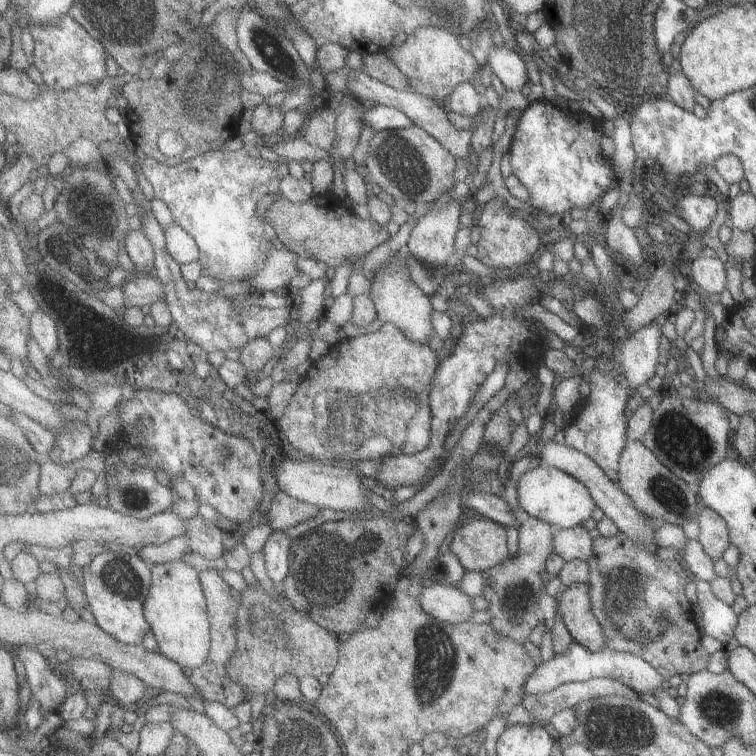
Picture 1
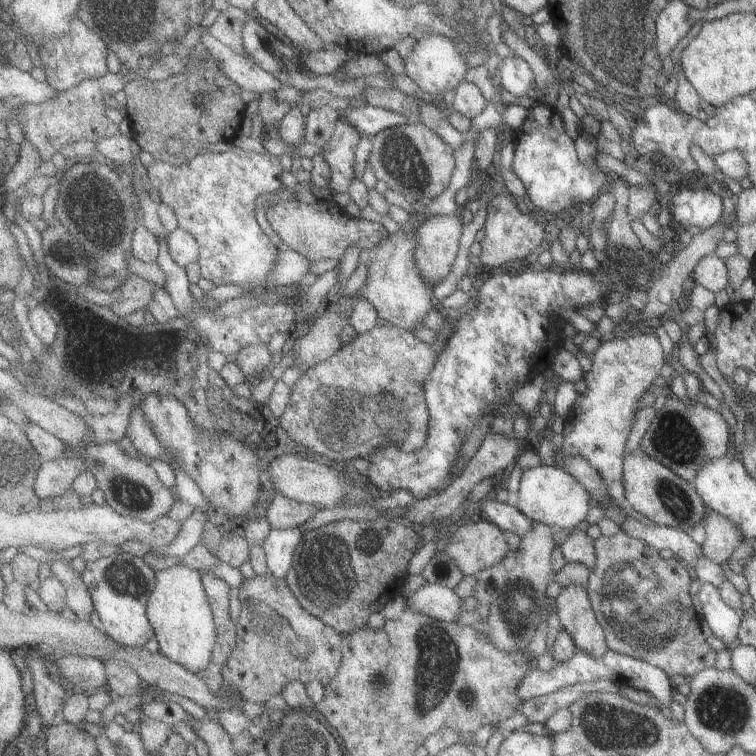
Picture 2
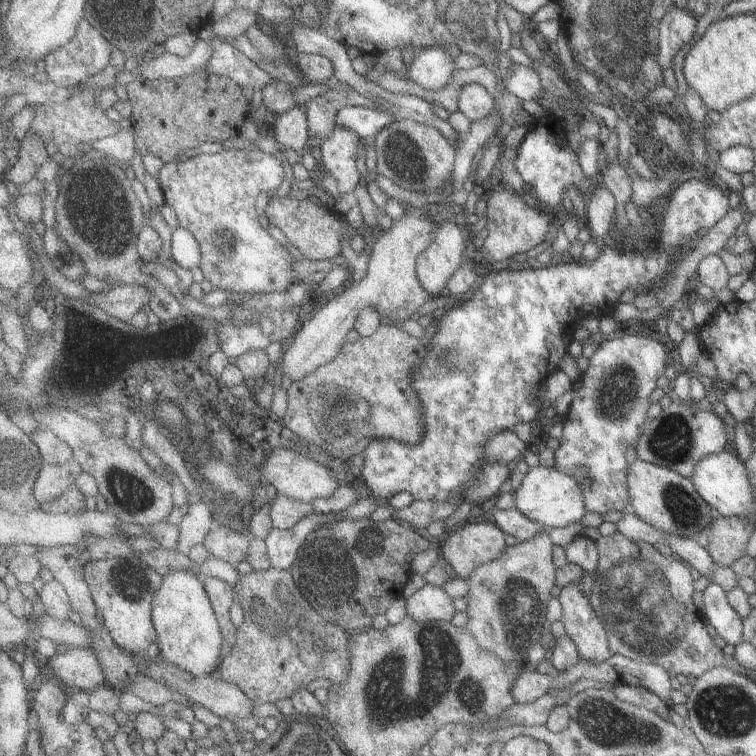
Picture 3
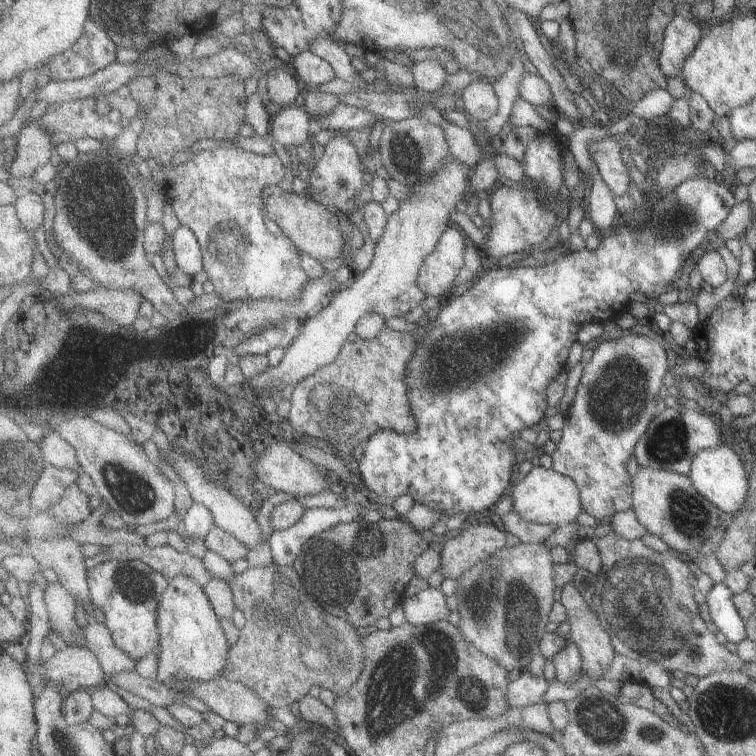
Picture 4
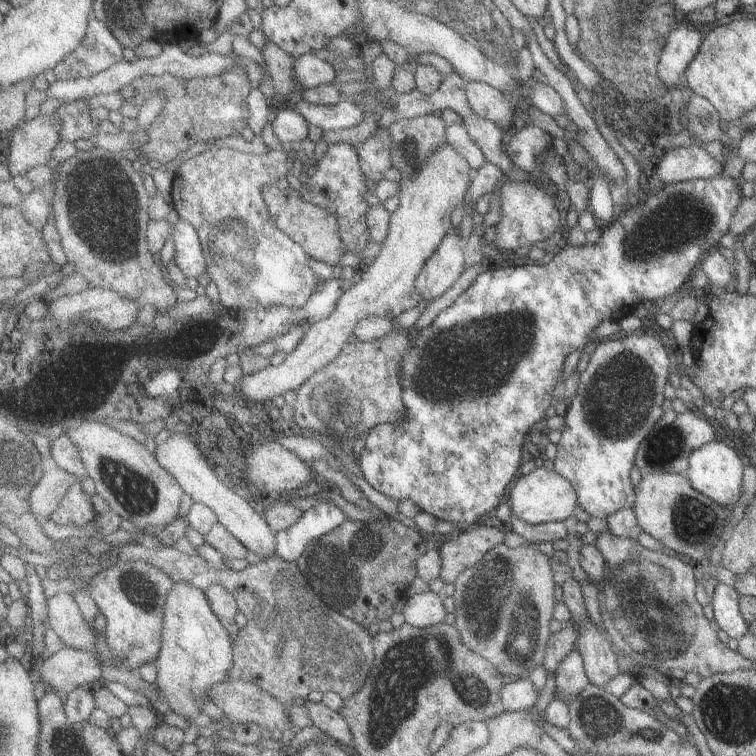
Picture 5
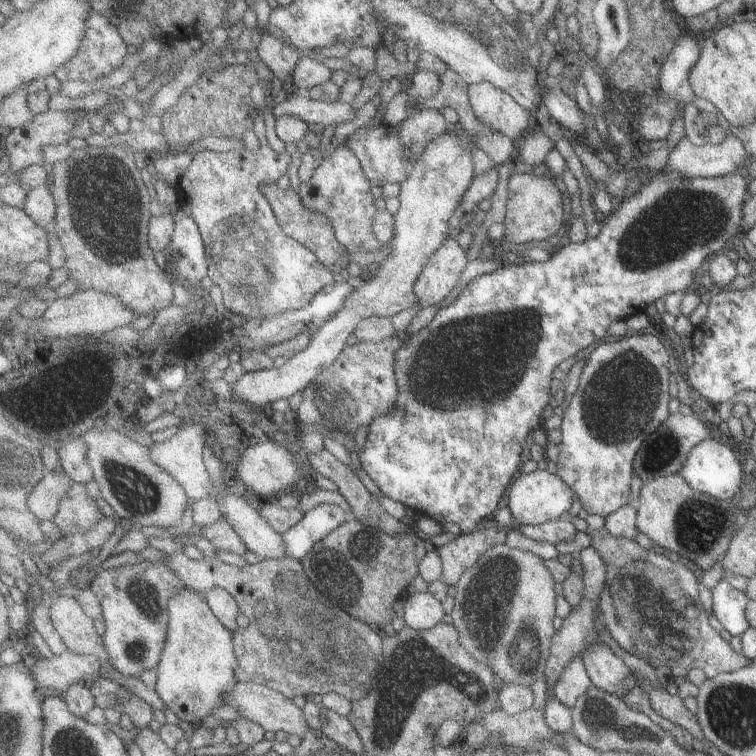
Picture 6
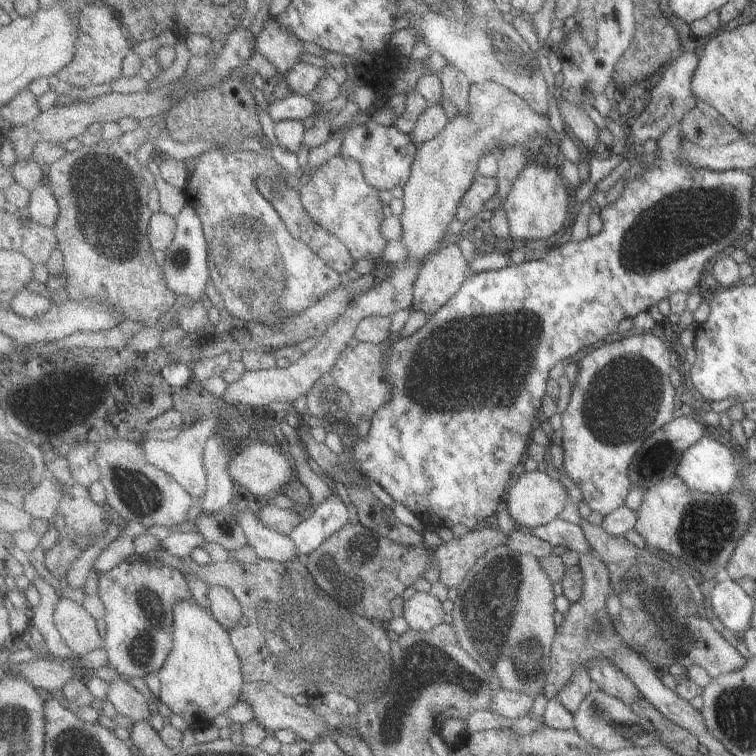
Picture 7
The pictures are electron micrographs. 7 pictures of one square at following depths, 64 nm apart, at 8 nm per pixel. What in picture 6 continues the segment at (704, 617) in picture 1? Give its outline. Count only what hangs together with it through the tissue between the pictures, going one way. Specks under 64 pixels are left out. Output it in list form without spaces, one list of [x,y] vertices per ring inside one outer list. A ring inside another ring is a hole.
[[[721,580],[711,592],[713,592],[713,618],[717,620],[719,628],[725,628],[731,634],[731,638],[743,636],[743,632],[747,632],[749,628],[745,616],[749,598],[741,590]]]

